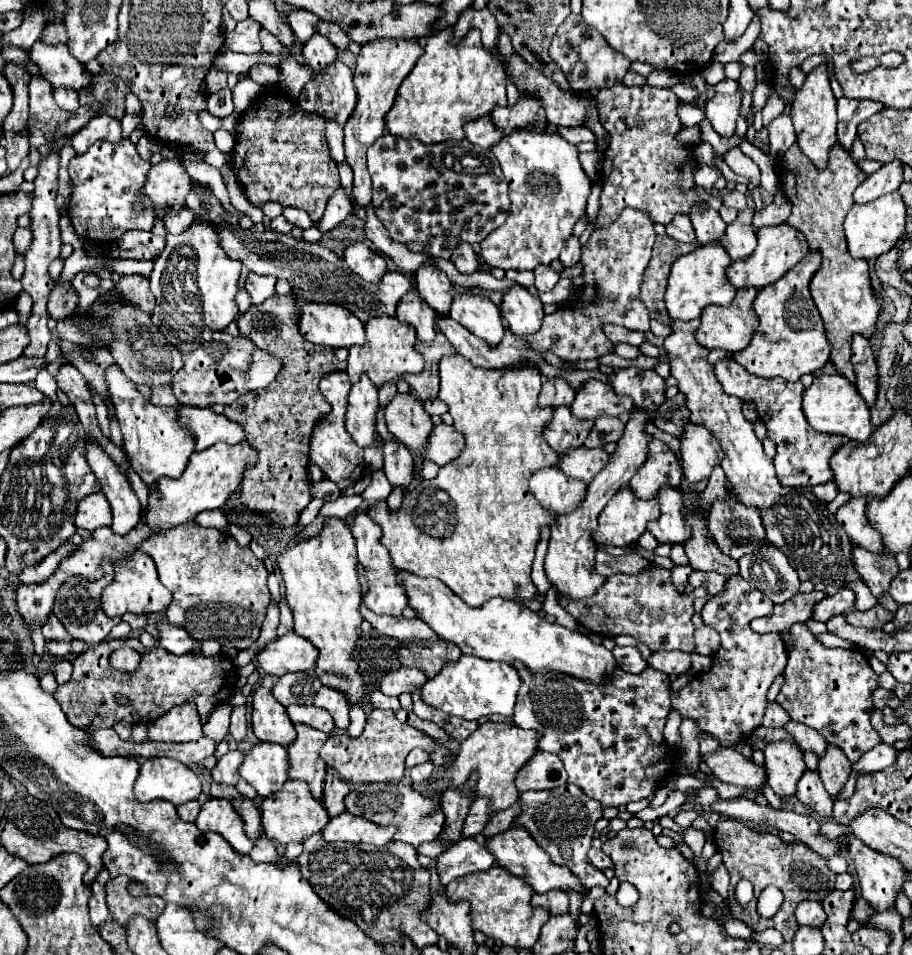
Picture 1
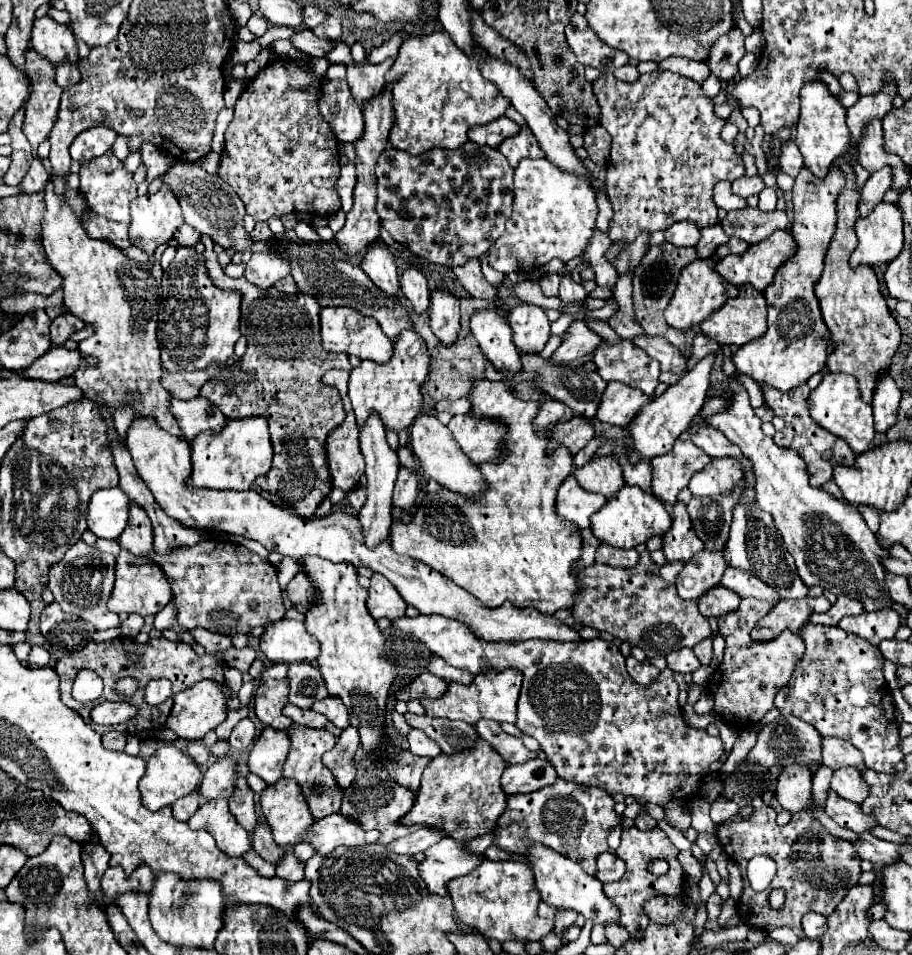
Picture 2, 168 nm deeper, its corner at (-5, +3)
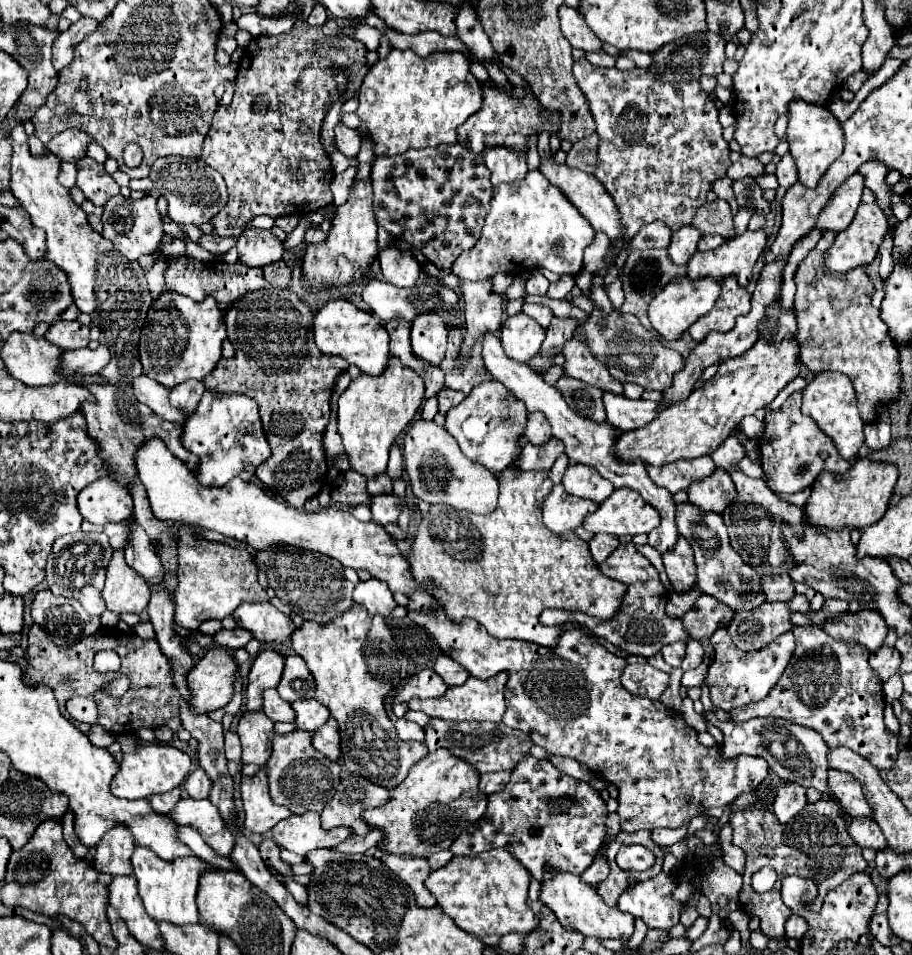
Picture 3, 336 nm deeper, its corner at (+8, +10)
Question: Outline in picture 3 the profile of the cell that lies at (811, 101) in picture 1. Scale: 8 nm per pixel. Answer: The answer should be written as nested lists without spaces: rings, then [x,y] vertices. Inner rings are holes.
[[[794,101],[790,105],[790,123],[788,123],[788,143],[790,143],[790,155],[794,157],[798,165],[800,183],[808,189],[814,189],[818,185],[820,177],[826,173],[826,169],[842,155],[844,149],[844,133],[838,123],[838,119],[820,105],[804,105],[806,101]]]

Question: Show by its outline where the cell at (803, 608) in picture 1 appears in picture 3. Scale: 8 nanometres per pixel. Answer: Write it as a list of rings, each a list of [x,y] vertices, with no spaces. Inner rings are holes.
[[[796,595],[794,601],[764,603],[760,609],[740,613],[728,627],[732,643],[746,653],[760,651],[768,647],[778,635],[792,629],[790,615],[796,611],[810,611],[810,601],[804,595]]]

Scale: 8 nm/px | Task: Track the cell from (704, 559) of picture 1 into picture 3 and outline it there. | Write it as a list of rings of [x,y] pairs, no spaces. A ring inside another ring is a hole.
[[[788,573],[782,575],[768,575],[762,581],[766,601],[790,601],[796,591],[794,591],[794,581],[790,579]]]

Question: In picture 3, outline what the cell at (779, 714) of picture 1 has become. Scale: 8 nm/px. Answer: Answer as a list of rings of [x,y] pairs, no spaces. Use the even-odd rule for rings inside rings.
[[[714,712],[707,714],[708,720],[724,733],[724,749],[722,757],[730,759],[736,755],[756,755],[768,761],[770,769],[782,777],[784,781],[798,783],[806,789],[816,789],[824,799],[834,799],[836,795],[828,787],[828,745],[818,737],[818,733],[812,733],[812,729],[802,729],[800,725],[794,725],[792,721],[778,721],[778,719],[750,719],[744,723],[722,723]]]

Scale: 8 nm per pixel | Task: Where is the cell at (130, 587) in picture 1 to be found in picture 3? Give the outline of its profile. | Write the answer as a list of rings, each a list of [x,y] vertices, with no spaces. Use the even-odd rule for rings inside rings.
[[[116,549],[110,559],[102,597],[106,609],[114,613],[142,613],[150,601],[150,589],[146,589],[142,577],[126,565],[124,549]]]

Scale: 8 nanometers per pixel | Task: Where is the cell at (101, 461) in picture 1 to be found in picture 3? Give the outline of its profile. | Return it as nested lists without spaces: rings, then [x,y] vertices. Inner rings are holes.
[[[134,523],[134,541],[130,541],[130,545],[126,545],[124,551],[126,563],[148,583],[150,591],[156,591],[164,579],[164,567],[154,547],[150,545],[146,531],[138,523]]]

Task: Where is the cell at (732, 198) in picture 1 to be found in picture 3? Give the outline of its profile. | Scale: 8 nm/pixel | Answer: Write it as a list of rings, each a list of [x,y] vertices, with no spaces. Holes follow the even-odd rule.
[[[740,157],[736,163],[732,163],[730,165],[730,169],[728,169],[728,177],[730,179],[738,179],[738,177],[758,177],[758,175],[762,175],[764,173],[764,163],[762,161],[758,161],[756,157]]]

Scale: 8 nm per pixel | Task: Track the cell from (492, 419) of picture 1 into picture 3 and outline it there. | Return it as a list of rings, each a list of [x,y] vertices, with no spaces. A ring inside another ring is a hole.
[[[510,465],[506,471],[498,473],[498,479],[500,479],[500,499],[494,513],[474,515],[466,511],[446,509],[446,505],[444,507],[432,505],[430,511],[422,517],[418,535],[408,553],[410,571],[416,583],[436,585],[436,597],[452,621],[460,623],[462,619],[470,617],[480,625],[484,625],[498,639],[522,639],[548,649],[554,649],[558,645],[564,625],[544,627],[538,621],[544,609],[582,611],[602,621],[612,619],[620,611],[628,587],[600,573],[596,561],[590,555],[588,543],[578,539],[576,533],[566,533],[562,537],[546,529],[546,525],[542,523],[542,503],[544,497],[552,491],[548,473],[546,471],[518,473],[518,469]]]

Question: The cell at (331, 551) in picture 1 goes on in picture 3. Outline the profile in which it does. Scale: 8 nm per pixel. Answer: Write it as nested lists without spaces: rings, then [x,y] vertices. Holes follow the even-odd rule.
[[[358,605],[328,625],[306,621],[292,633],[294,651],[308,663],[316,679],[316,701],[330,709],[338,721],[342,761],[350,773],[376,785],[392,789],[400,785],[408,769],[428,755],[424,743],[402,741],[396,735],[394,721],[386,715],[384,699],[398,683],[410,677],[408,659],[400,651],[384,617],[370,617]]]

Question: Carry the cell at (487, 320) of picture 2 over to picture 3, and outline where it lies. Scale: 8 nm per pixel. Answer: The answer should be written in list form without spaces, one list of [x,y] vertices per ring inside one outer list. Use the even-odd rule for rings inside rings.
[[[486,333],[484,337],[484,347],[482,347],[482,355],[484,355],[484,365],[486,369],[492,373],[492,377],[496,381],[500,381],[514,397],[518,397],[528,413],[544,413],[546,419],[550,421],[552,425],[552,435],[558,437],[564,447],[566,447],[566,455],[578,463],[584,463],[584,465],[590,465],[594,467],[604,479],[608,479],[614,487],[630,487],[630,489],[636,489],[644,501],[648,501],[662,517],[662,523],[658,525],[658,529],[650,531],[648,533],[648,543],[660,551],[660,553],[668,553],[676,547],[676,541],[678,541],[678,529],[676,529],[676,503],[672,499],[672,495],[666,491],[666,489],[658,489],[648,473],[646,473],[646,465],[642,465],[642,461],[634,461],[634,463],[622,463],[622,461],[614,461],[614,457],[610,457],[610,449],[614,445],[614,441],[618,439],[620,431],[614,429],[612,425],[598,425],[594,421],[588,421],[588,419],[582,419],[578,417],[564,401],[564,397],[560,395],[560,391],[552,385],[548,385],[536,371],[532,371],[528,365],[518,365],[516,361],[510,361],[510,357],[506,357],[502,345],[500,345],[500,339],[492,333]]]

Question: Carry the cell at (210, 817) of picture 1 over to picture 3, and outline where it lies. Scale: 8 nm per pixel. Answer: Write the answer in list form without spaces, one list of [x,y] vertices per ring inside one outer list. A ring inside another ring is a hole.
[[[182,797],[170,811],[170,819],[176,825],[188,825],[196,829],[218,857],[230,857],[236,845],[234,835],[228,831],[218,807],[212,805],[208,799],[194,801],[192,797]]]

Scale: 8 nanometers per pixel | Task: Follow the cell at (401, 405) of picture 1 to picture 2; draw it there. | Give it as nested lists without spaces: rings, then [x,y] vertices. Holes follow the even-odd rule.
[[[419,414],[415,418],[415,422],[409,426],[409,436],[411,436],[411,450],[419,460],[419,466],[423,468],[427,478],[435,478],[441,486],[451,488],[453,492],[459,492],[461,496],[473,498],[477,496],[485,484],[483,484],[483,476],[479,476],[479,466],[473,464],[471,460],[467,460],[467,456],[463,456],[459,444],[455,444],[449,428],[445,424],[441,424],[437,420],[437,416],[433,414]]]

